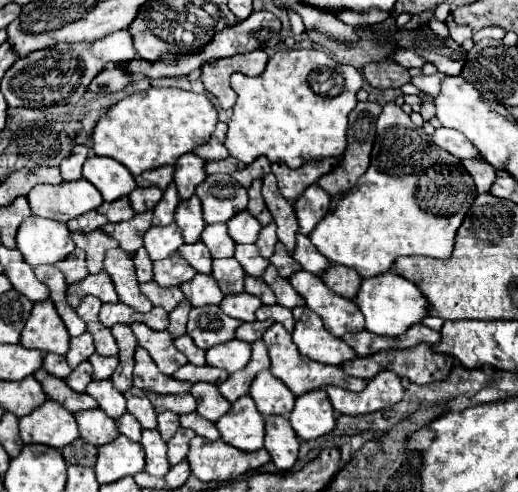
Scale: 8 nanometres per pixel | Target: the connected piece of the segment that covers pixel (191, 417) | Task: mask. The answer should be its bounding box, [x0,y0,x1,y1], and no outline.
[181,413,221,441]

